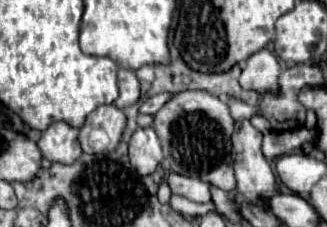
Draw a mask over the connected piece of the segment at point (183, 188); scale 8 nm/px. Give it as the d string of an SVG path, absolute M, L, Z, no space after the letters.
M170 172L166 182L170 184L174 194L186 196L188 200L194 200L198 204L208 204L212 202L212 194L210 194L210 184L200 180L200 178L190 178L190 176L182 176L176 172Z

